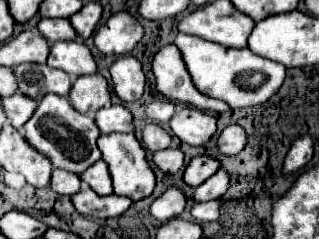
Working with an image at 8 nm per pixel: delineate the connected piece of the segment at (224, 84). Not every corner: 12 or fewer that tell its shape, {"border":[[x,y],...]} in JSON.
{"border":[[185,33],[195,87],[233,109],[263,105],[285,65]]}

